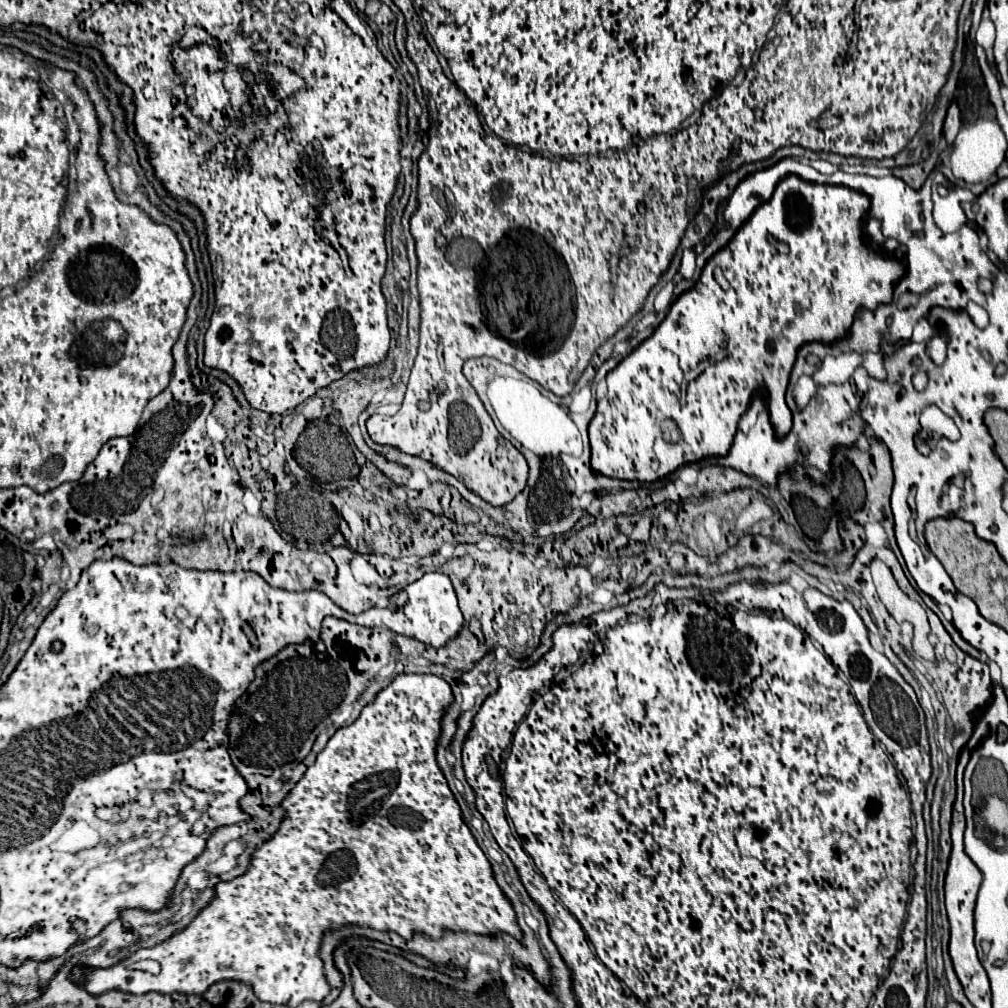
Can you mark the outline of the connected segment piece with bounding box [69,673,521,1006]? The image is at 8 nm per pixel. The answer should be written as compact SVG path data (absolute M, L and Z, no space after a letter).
M397 674L395 680L383 688L373 702L369 702L359 718L349 724L339 728L327 742L327 746L319 752L317 760L313 766L307 768L303 778L295 784L295 788L281 800L281 806L285 810L285 818L279 824L279 830L263 842L251 856L251 864L245 874L229 880L229 882L217 882L215 884L215 896L207 904L207 908L201 908L201 912L193 918L189 926L183 930L175 932L171 938L165 942L159 942L151 948L139 948L125 960L117 962L115 966L109 968L91 968L91 966L73 966L69 972L69 980L75 982L77 986L85 988L91 996L101 996L109 990L119 990L127 994L147 994L147 992L161 992L161 994L173 994L173 992L185 992L185 994L203 994L211 984L221 982L221 980L241 980L249 986L253 986L255 996L261 1002L273 1002L273 1004L285 1004L285 1006L297 1006L303 1000L315 1000L321 1002L329 994L329 984L323 974L323 962L319 960L319 944L323 938L323 932L329 926L341 926L341 924L367 924L377 930L395 930L399 936L409 940L413 932L423 932L431 938L439 938L445 928L449 930L467 930L467 932L477 932L477 934L495 934L495 932L507 932L515 938L521 938L519 926L515 922L515 912L509 904L509 900L503 896L501 888L497 886L491 864L483 850L477 846L471 830L461 818L459 804L455 802L445 776L441 774L437 762L435 762L435 742L439 738L439 722L443 716L445 706L453 702L453 694L449 684L433 674Z

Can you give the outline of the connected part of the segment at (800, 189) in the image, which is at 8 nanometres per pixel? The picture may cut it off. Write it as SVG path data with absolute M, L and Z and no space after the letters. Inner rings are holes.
M797 176L781 180L771 200L761 204L735 232L733 240L707 262L695 288L673 302L655 334L607 374L607 396L597 402L597 412L589 424L593 470L619 480L653 482L681 464L697 462L705 456L725 456L739 418L757 392L771 396L771 422L775 422L775 432L785 436L791 430L785 390L799 346L805 342L829 344L835 338L843 338L859 306L875 310L875 306L891 302L891 286L895 286L895 278L905 270L897 258L885 258L887 254L867 248L861 236L863 212L867 212L867 196L847 186L819 186ZM717 266L733 290L723 290L715 282L713 270ZM689 372L695 378L687 384L685 406L681 406L681 384ZM665 418L677 422L683 436L681 442L663 440L661 422Z

